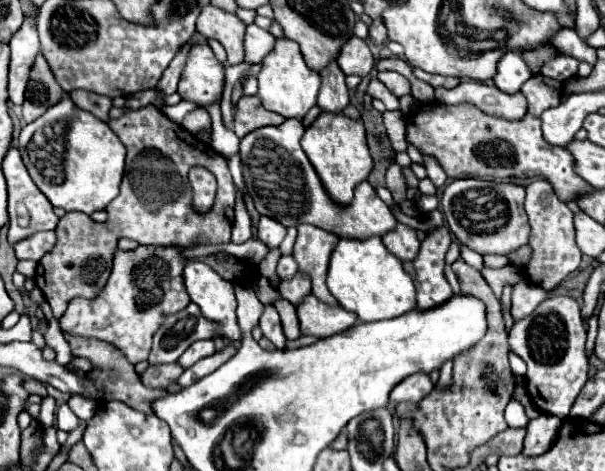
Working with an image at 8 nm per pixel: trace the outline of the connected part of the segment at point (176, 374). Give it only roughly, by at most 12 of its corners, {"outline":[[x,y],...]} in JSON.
{"outline":[[178,362],[148,366],[140,380],[148,388],[168,388],[184,368]]}

